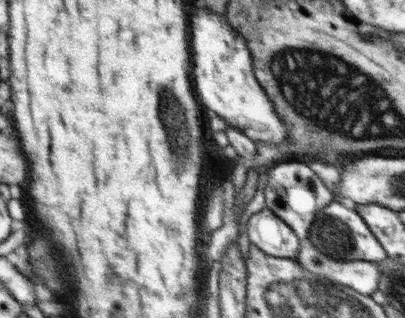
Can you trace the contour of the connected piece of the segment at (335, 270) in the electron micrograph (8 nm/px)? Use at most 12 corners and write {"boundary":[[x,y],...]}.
{"boundary":[[306,242],[294,260],[315,276],[370,296],[376,262],[336,261]]}

